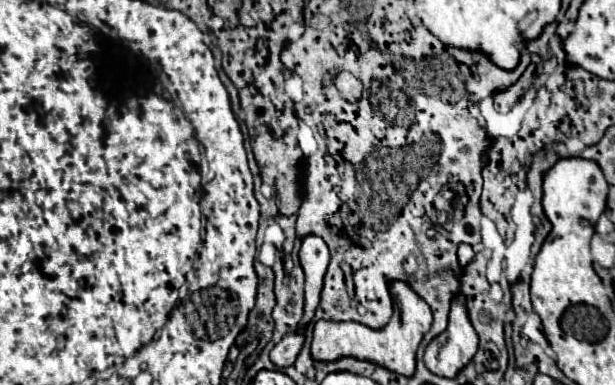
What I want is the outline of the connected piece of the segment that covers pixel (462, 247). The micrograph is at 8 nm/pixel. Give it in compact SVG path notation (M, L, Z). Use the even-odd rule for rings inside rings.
M459 244L457 246L457 258L459 258L461 268L465 268L473 260L473 256L475 256L475 252L473 252L473 248L469 244Z

